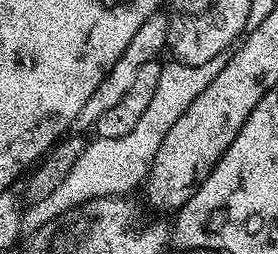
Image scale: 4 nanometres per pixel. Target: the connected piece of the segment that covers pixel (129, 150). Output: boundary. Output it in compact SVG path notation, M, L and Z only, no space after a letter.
M220 52L215 58L211 58L211 62L202 64L162 63L159 86L155 86L155 94L137 125L119 138L97 136L90 139L83 154L79 154L79 162L75 162L75 167L71 174L67 174L67 178L63 178L63 183L54 192L47 194L47 198L32 201L24 209L21 217L22 229L32 234L51 222L51 218L83 202L100 196L123 196L132 193L132 188L137 188L140 184L142 187L146 183L155 154L159 154L159 146L163 146L163 138L167 138L171 126L175 126L175 122L183 118L183 110L187 110L187 106L191 106L191 102L195 102L195 98L199 98L199 94L203 94L207 86L211 86L215 74L219 74L219 70L227 66L229 58L229 52Z

